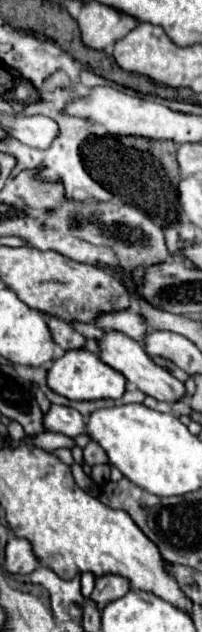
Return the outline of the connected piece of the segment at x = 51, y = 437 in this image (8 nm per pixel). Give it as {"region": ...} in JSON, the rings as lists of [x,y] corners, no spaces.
{"region":[[[44,432],[44,434],[36,436],[36,438],[26,436],[24,442],[30,442],[30,444],[34,444],[34,446],[42,448],[42,450],[48,450],[48,452],[52,452],[52,450],[56,450],[56,448],[70,448],[70,450],[72,450],[72,448],[76,446],[72,438],[68,438],[68,436],[64,436],[64,434],[56,434],[56,432]]]}

